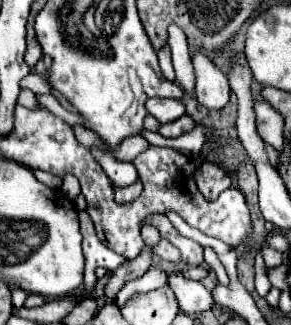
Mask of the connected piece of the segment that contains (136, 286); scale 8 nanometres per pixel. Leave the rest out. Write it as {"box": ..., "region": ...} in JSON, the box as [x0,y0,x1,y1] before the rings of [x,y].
{"box":[117,268,167,308],"region":[[[149,268],[141,278],[125,282],[125,286],[117,294],[117,306],[121,308],[137,292],[149,292],[151,288],[163,288],[165,284],[167,284],[167,274],[159,268]]]}

